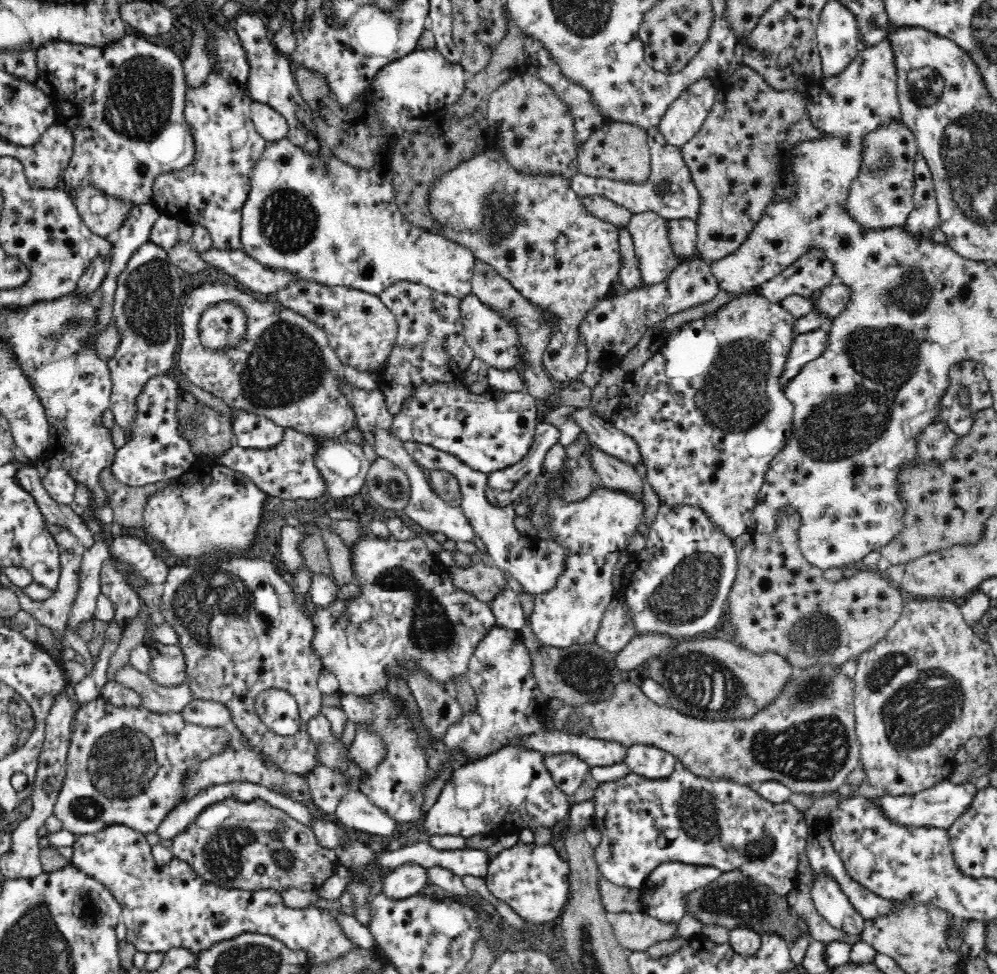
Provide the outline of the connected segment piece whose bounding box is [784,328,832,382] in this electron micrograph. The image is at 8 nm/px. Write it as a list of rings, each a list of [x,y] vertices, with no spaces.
[[[820,328],[800,333],[789,354],[789,372],[784,382],[787,382],[788,379],[794,379],[794,376],[797,376],[807,363],[823,356],[828,342],[830,342],[830,336],[832,336],[832,328]]]

